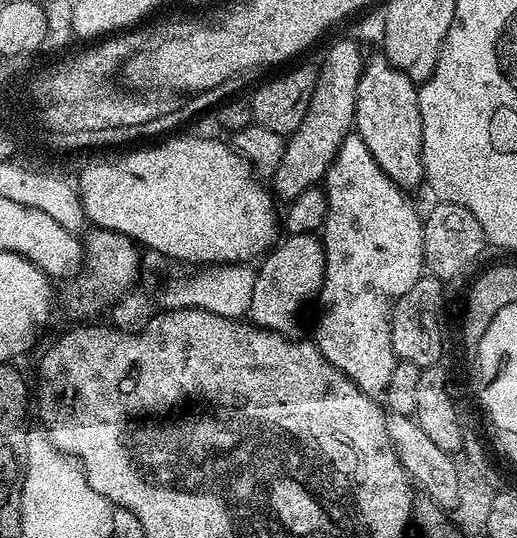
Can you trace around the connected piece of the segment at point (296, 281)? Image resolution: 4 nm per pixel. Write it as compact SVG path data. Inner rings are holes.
M297 232L287 238L289 240L282 241L280 245L277 243L259 261L261 264L255 269L256 281L250 311L251 323L281 334L295 333L292 331L296 328L296 319L299 318L300 311L320 295L326 270L324 242L319 235Z

